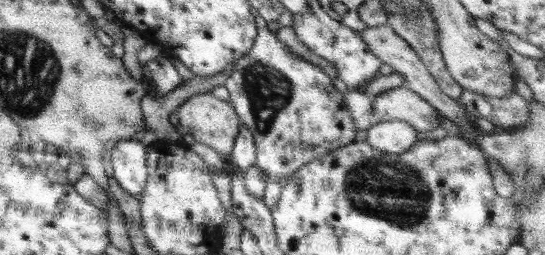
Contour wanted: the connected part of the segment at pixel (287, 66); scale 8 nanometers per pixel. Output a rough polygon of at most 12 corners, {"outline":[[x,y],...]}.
{"outline":[[256,18],[224,85],[284,187],[354,141],[329,74]]}

